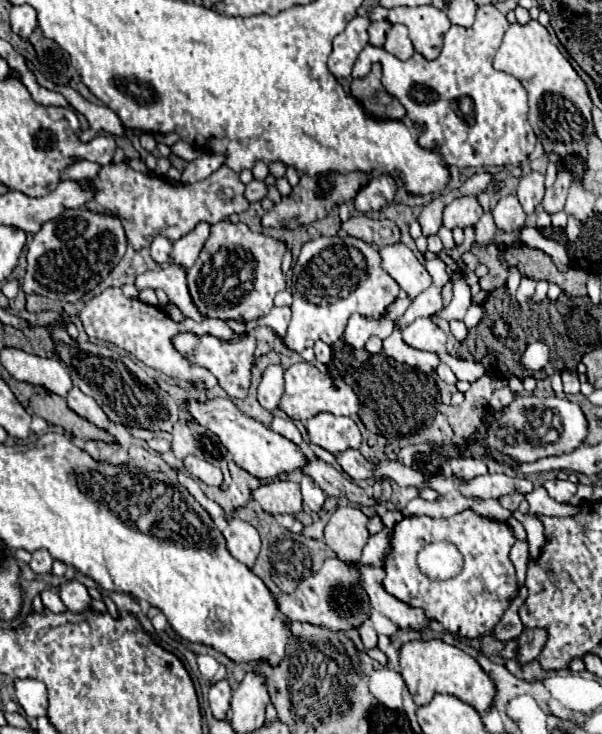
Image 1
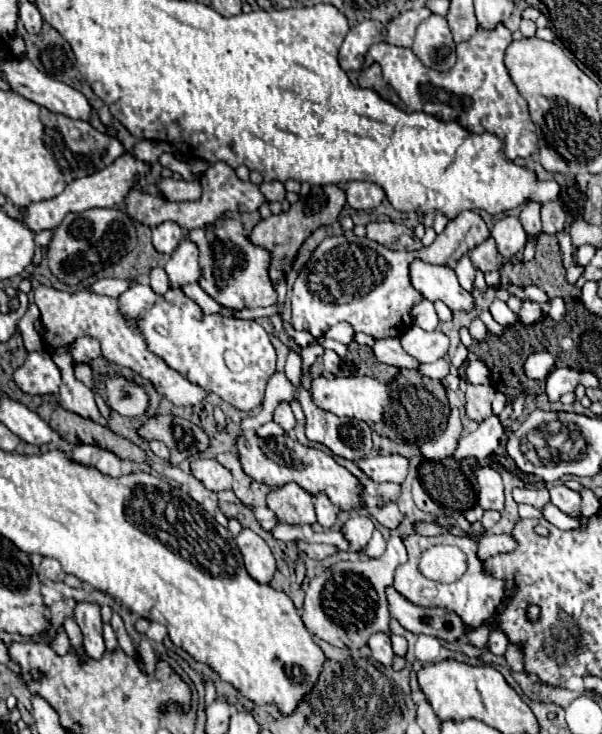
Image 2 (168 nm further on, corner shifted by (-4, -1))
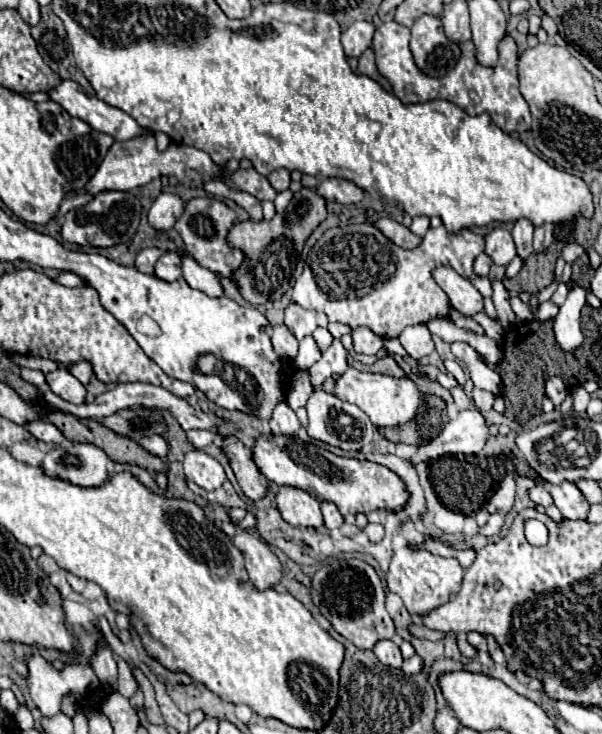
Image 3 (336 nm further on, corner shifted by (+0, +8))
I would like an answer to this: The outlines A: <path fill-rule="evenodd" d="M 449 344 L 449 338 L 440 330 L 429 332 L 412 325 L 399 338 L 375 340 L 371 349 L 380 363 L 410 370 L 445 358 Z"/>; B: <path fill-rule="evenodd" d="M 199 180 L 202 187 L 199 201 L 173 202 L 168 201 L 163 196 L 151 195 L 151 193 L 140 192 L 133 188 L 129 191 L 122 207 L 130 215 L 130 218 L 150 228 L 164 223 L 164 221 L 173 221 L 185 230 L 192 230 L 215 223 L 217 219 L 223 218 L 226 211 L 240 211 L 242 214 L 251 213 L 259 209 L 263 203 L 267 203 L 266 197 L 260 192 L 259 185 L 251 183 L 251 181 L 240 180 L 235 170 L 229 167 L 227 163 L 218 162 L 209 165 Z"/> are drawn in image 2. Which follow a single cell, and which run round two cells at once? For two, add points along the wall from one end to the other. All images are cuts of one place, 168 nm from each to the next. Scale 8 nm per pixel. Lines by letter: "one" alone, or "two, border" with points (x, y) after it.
A: two, border (399, 337), (401, 346), (418, 363)
B: one

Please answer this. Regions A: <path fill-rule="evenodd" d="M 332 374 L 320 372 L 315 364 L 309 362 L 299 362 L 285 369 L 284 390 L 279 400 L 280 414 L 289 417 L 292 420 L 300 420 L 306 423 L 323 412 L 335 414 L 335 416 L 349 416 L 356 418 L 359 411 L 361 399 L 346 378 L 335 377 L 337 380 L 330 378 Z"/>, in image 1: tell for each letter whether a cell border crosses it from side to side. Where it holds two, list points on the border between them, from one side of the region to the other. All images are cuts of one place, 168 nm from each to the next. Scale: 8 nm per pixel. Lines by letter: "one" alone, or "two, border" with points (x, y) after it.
A: one

